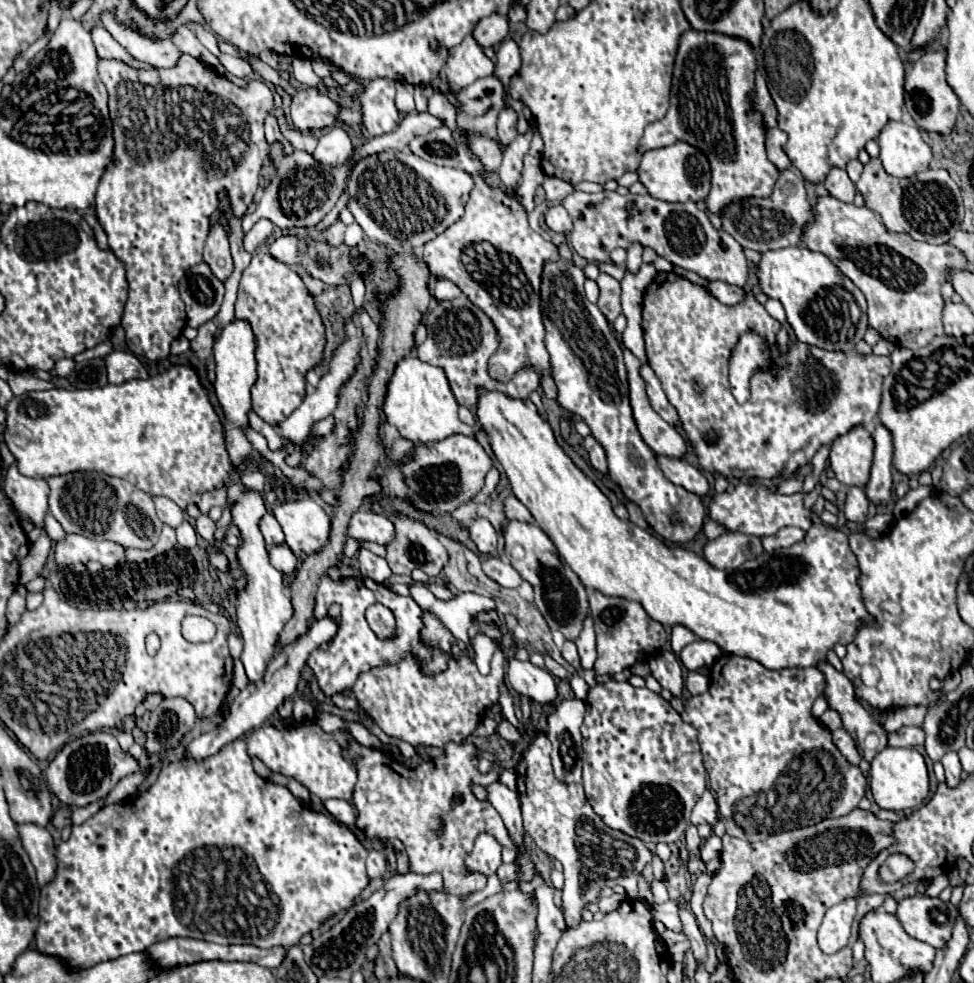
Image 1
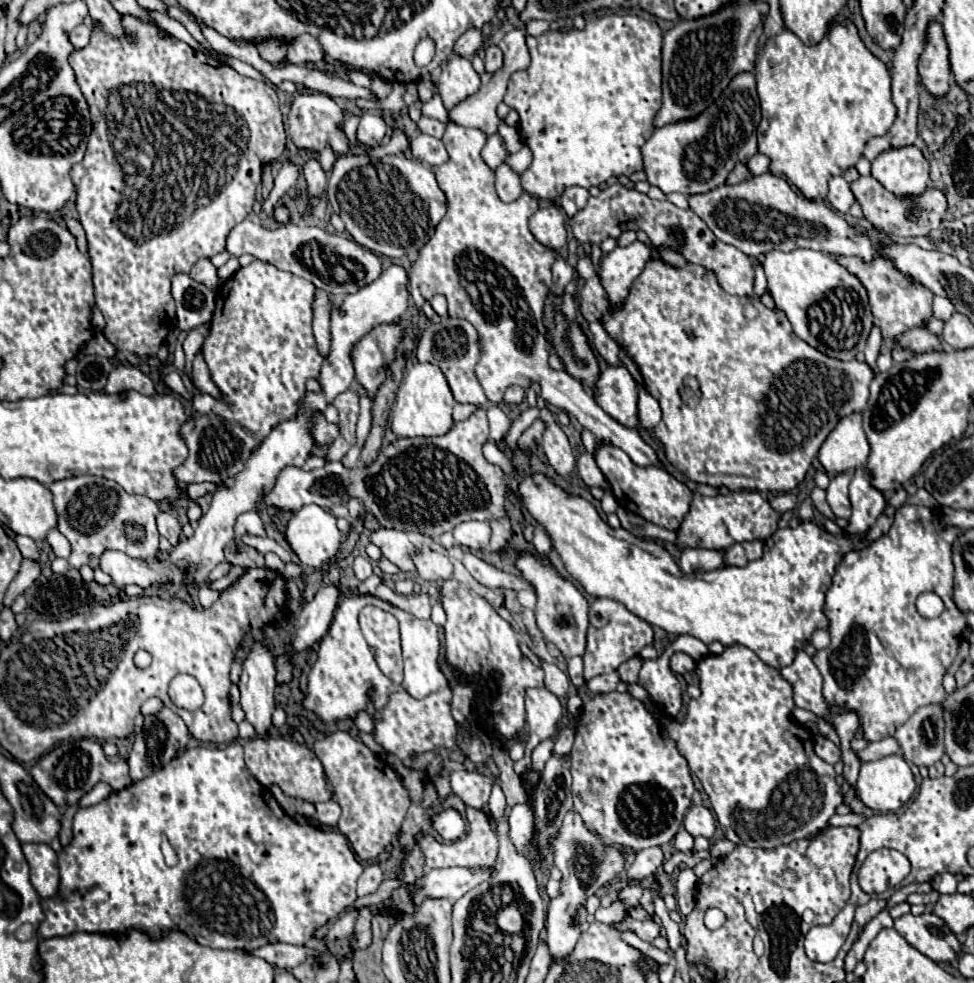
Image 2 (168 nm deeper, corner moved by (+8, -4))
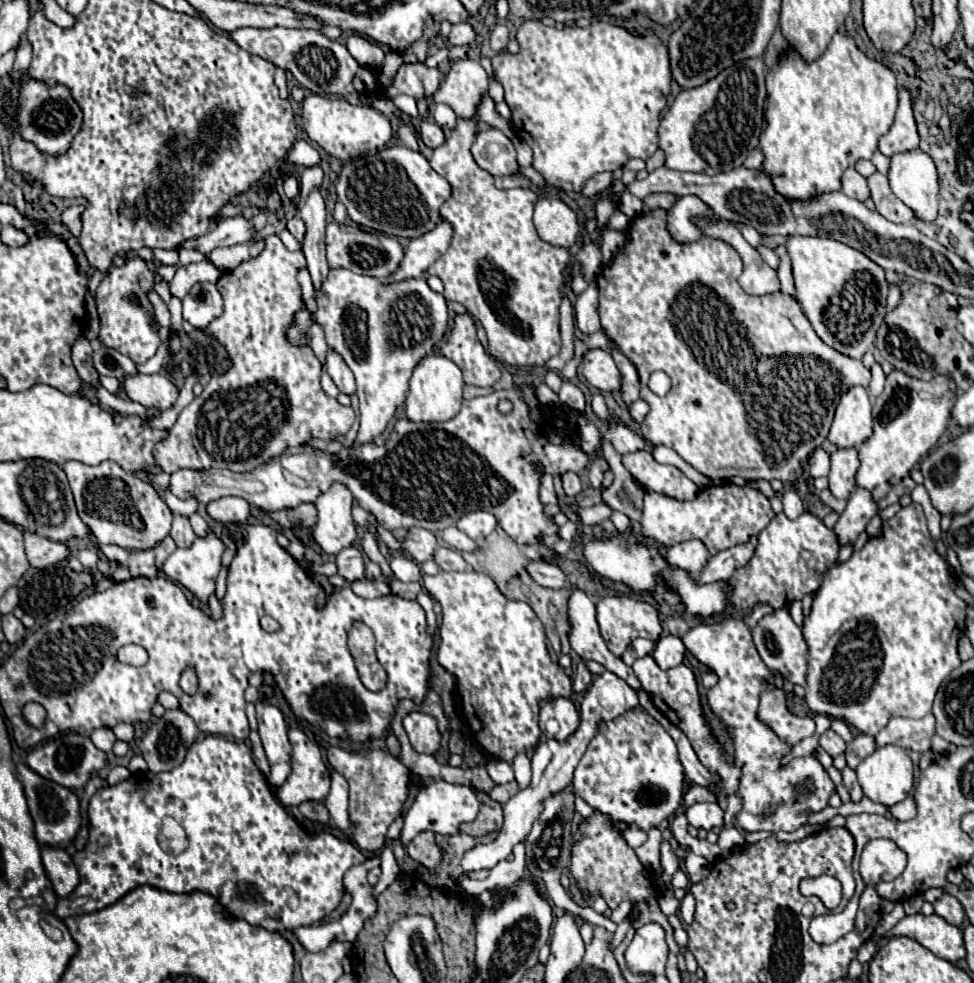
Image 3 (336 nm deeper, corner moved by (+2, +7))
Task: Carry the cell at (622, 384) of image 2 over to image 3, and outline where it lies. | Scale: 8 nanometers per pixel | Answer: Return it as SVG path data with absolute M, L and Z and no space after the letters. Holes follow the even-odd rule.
M588 350L582 356L582 374L600 392L618 392L622 386L620 372L612 356L604 350Z

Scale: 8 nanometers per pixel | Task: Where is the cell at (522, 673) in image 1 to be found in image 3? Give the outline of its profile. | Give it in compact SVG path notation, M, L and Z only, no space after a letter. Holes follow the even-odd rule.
M558 698L542 702L540 728L546 738L562 742L576 732L578 724L580 724L580 714L572 704L572 700Z

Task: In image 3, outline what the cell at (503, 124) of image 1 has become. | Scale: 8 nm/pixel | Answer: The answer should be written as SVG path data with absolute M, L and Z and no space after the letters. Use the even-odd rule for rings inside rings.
M498 128L478 132L470 152L476 164L488 170L492 176L512 176L520 170L510 138L504 136Z

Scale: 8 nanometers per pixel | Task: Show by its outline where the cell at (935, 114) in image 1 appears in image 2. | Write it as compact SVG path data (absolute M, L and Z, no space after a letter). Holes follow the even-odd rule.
M940 23L928 25L928 43L918 61L920 83L932 97L946 97L950 91L950 65L948 65L948 45L944 43L944 33Z

